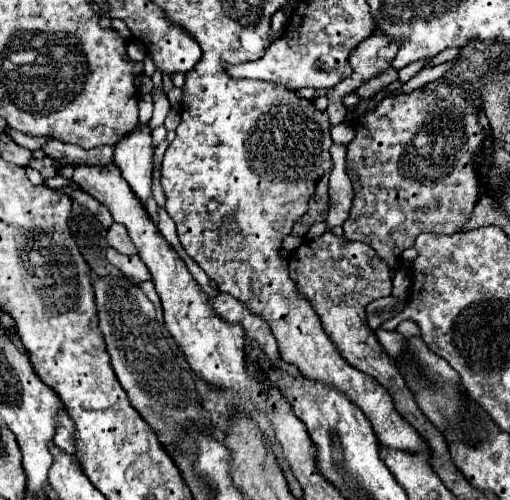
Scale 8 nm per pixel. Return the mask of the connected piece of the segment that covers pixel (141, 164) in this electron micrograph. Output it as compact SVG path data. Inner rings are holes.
M148 127L126 135L114 147L114 163L142 205L152 197L152 155L154 147Z

